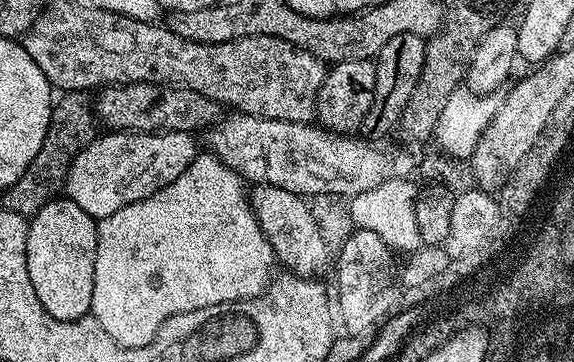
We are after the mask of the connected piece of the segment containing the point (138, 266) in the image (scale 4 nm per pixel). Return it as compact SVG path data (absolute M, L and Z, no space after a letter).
M199 154L176 182L98 221L90 312L120 346L148 346L163 322L176 314L259 296L275 275L274 268L274 251L250 206L247 181L217 156Z

